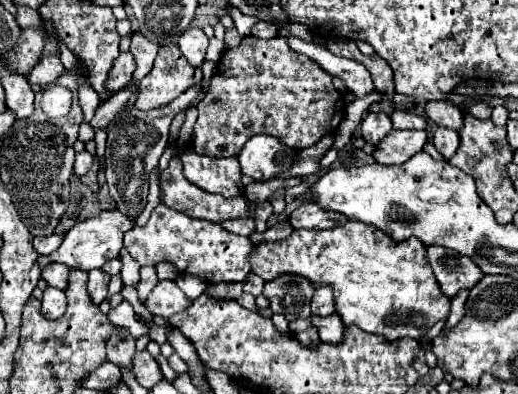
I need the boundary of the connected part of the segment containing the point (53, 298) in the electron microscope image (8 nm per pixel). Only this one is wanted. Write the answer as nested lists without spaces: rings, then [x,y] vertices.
[[[47,287],[43,291],[43,305],[41,305],[41,313],[47,319],[59,319],[67,309],[67,299],[65,299],[65,291],[57,289],[57,287]]]

